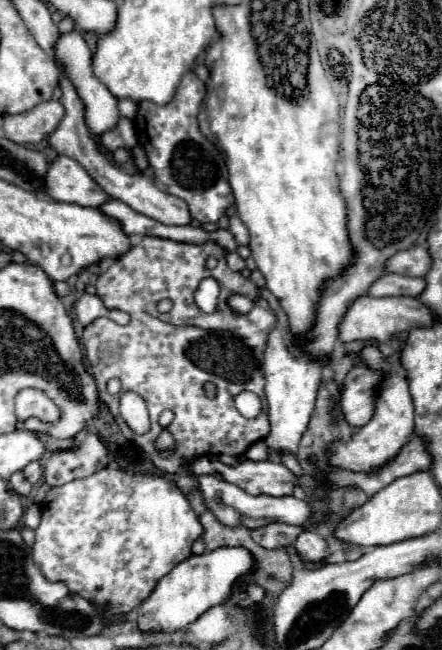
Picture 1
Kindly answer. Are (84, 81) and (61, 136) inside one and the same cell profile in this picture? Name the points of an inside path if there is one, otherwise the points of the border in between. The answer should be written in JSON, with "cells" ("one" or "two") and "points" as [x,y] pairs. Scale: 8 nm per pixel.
{"cells":"two","points":[[60,66],[67,71],[71,82],[73,82],[74,87],[77,89],[77,94],[83,100],[87,126],[94,134],[94,137],[97,138]]}

